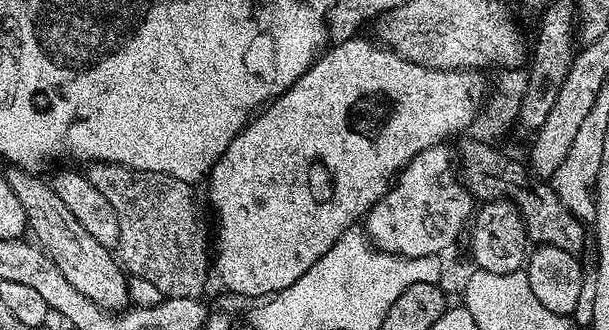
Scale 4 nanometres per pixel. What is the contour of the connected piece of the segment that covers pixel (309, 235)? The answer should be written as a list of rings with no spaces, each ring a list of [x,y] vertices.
[[[356,35],[349,41],[340,41],[332,44],[322,55],[316,57],[315,62],[274,101],[270,102],[258,115],[252,116],[246,127],[235,136],[233,143],[225,147],[225,151],[217,159],[209,176],[206,178],[207,193],[211,196],[211,205],[215,208],[215,217],[219,220],[219,246],[213,249],[213,285],[224,289],[227,293],[236,293],[239,297],[259,297],[266,299],[280,293],[285,287],[289,287],[341,235],[345,235],[347,229],[356,228],[366,218],[370,209],[391,190],[400,171],[405,168],[408,161],[413,159],[421,151],[431,149],[434,145],[442,145],[454,133],[466,134],[468,127],[481,112],[481,102],[484,100],[483,81],[478,77],[478,72],[471,69],[430,69],[421,67],[417,63],[409,63],[401,59],[393,50],[386,48],[374,40],[362,41],[362,36]]]

